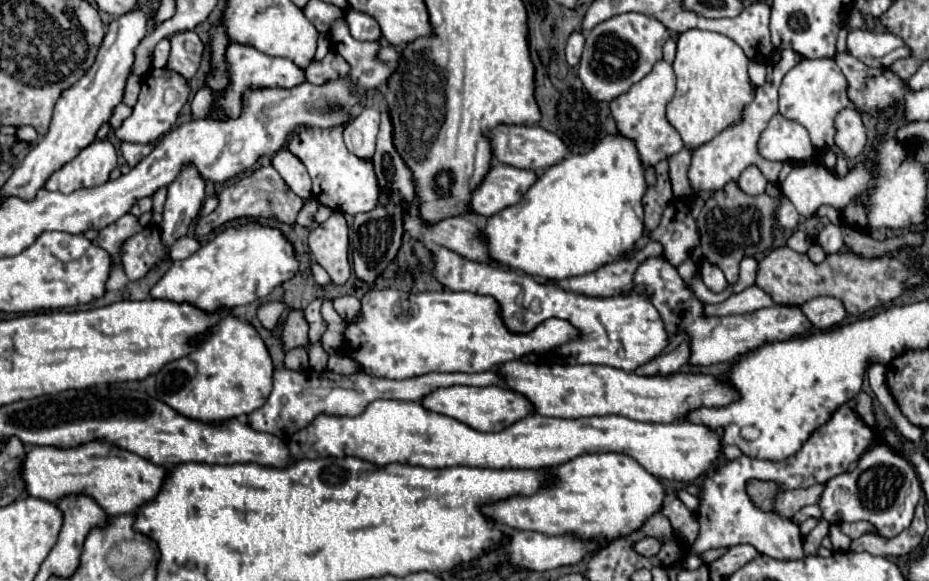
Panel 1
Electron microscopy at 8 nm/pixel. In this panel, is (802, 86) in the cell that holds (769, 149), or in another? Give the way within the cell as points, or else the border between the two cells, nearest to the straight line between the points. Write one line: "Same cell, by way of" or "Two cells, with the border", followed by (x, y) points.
Two cells, with the border (779, 112), (788, 119), (798, 121), (798, 123), (801, 123), (808, 130), (810, 139), (812, 140), (812, 145), (814, 145), (815, 150), (817, 152)

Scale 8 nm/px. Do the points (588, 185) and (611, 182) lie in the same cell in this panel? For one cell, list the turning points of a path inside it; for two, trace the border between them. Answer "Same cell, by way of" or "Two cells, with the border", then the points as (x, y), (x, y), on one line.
Same cell, by way of (600, 184)

